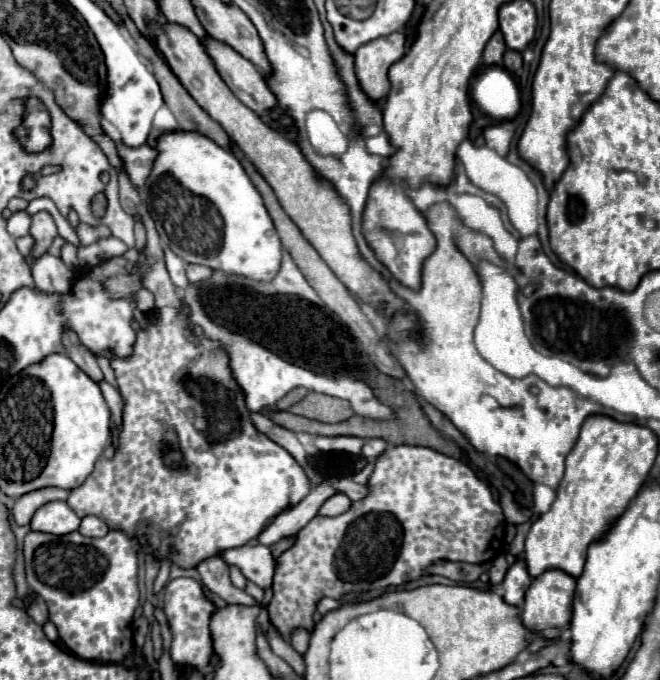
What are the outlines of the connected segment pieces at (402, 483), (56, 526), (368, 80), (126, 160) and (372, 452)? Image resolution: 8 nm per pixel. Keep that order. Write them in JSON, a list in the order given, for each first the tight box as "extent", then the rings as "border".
[{"extent":[268,446,506,642],"border":[[[390,446],[376,464],[376,470],[370,476],[368,484],[372,484],[372,492],[364,500],[354,502],[352,508],[340,516],[312,518],[296,534],[296,542],[276,558],[272,584],[274,598],[268,606],[268,614],[270,624],[286,642],[290,642],[292,632],[298,628],[304,628],[308,634],[312,634],[312,616],[316,612],[316,604],[324,596],[340,600],[348,594],[384,590],[388,586],[400,586],[404,582],[418,580],[426,574],[432,576],[428,572],[430,564],[480,564],[490,562],[502,554],[506,530],[502,508],[498,502],[494,502],[488,486],[478,480],[464,462],[424,446]]]},{"extent":[30,502,80,536],"border":[[[48,502],[36,510],[30,526],[38,532],[64,536],[78,530],[80,518],[76,512],[72,512],[72,508],[68,508],[66,502]]]},{"extent":[354,32,406,100],"border":[[[394,32],[360,46],[354,54],[354,70],[362,90],[372,100],[388,96],[388,68],[398,62],[406,52],[404,32]]]},{"extent":[116,144,156,192],"border":[[[116,144],[116,150],[122,160],[122,170],[128,174],[134,188],[138,192],[142,192],[142,186],[144,186],[144,180],[148,178],[152,160],[156,158],[156,150],[150,148],[148,144],[140,146],[140,148],[128,148],[124,144]]]},{"extent":[362,438,390,458],"border":[[[372,438],[372,440],[368,440],[368,444],[364,446],[364,452],[362,452],[362,456],[366,456],[366,458],[374,458],[374,456],[382,454],[382,452],[384,452],[388,446],[390,446],[390,444],[388,444],[386,440]]]}]

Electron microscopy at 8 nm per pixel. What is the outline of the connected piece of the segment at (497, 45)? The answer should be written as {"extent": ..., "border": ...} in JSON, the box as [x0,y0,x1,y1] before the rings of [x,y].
{"extent":[482,32,506,66],"border":[[[494,32],[494,36],[488,40],[486,48],[484,48],[484,54],[482,54],[482,62],[486,66],[494,66],[494,64],[502,64],[502,58],[504,58],[504,52],[506,52],[506,44],[504,44],[504,38],[502,38],[502,32]]]}

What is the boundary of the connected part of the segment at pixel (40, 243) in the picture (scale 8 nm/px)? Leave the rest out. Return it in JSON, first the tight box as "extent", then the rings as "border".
{"extent":[30,210,58,256],"border":[[[42,210],[38,214],[32,216],[32,224],[30,224],[30,234],[34,236],[36,244],[32,248],[32,256],[40,256],[40,252],[46,252],[48,246],[52,244],[54,236],[58,234],[54,218],[50,216],[50,212]]]}

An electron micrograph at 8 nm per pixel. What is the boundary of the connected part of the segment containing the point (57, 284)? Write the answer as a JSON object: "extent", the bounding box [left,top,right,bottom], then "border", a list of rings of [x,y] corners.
{"extent":[30,252,74,292],"border":[[[48,252],[30,262],[30,272],[36,288],[40,288],[42,292],[68,292],[74,280],[66,264],[58,256],[52,256]]]}

